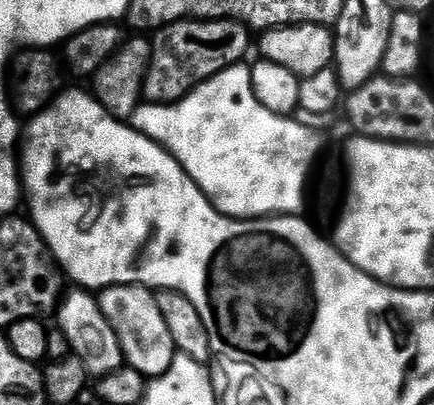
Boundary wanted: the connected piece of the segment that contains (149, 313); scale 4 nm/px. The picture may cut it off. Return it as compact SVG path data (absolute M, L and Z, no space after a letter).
M113 285L102 290L97 300L105 319L117 335L124 362L130 368L148 379L160 377L165 371L169 371L177 350L155 302L155 293L150 288L142 285Z

